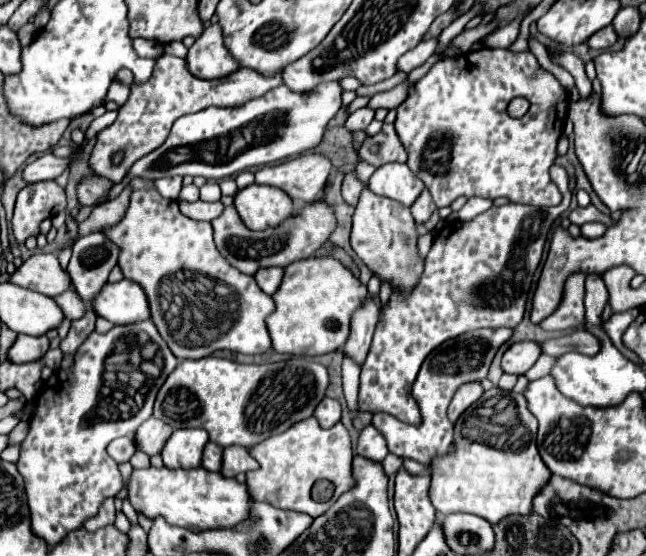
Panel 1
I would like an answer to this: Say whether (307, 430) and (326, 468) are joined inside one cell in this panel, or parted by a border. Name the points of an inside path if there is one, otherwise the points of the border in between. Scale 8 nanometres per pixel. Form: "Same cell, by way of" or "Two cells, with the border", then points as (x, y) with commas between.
Same cell, by way of (312, 451)

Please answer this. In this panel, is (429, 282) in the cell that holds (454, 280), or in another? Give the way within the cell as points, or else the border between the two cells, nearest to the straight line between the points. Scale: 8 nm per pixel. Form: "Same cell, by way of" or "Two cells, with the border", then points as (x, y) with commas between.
Same cell, by way of (443, 277)

